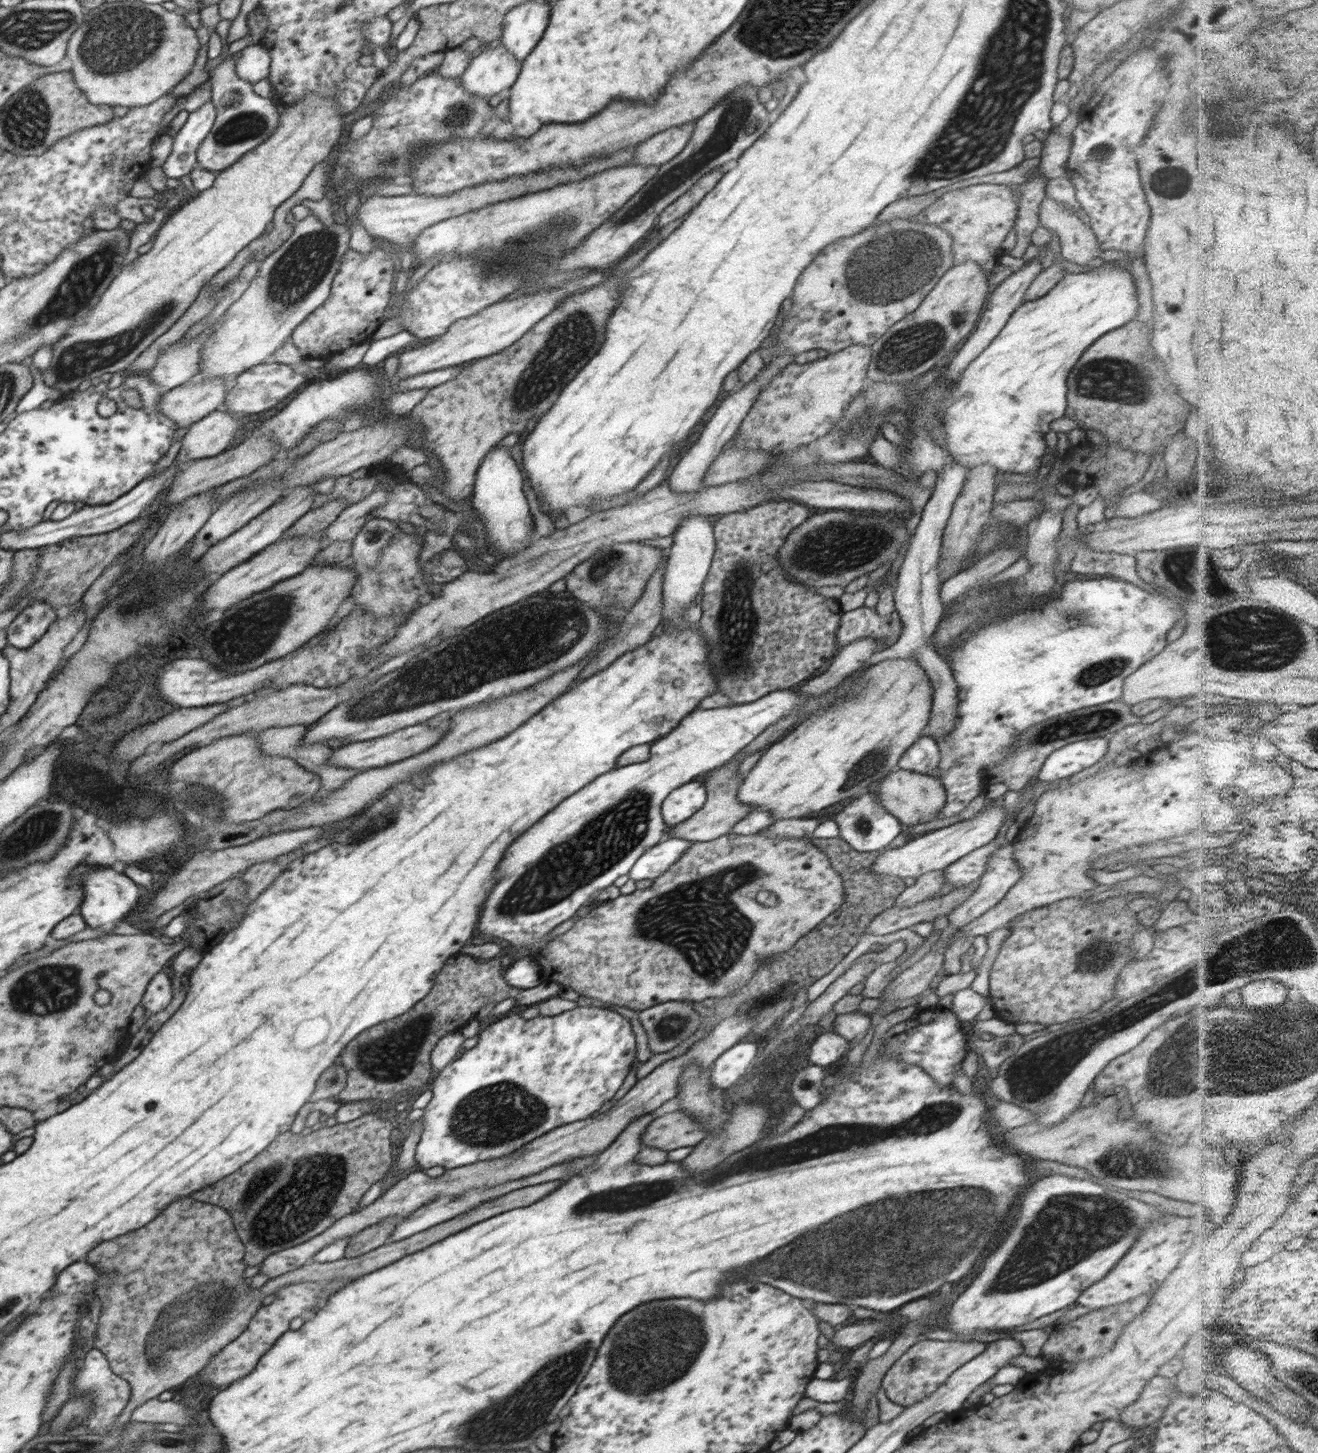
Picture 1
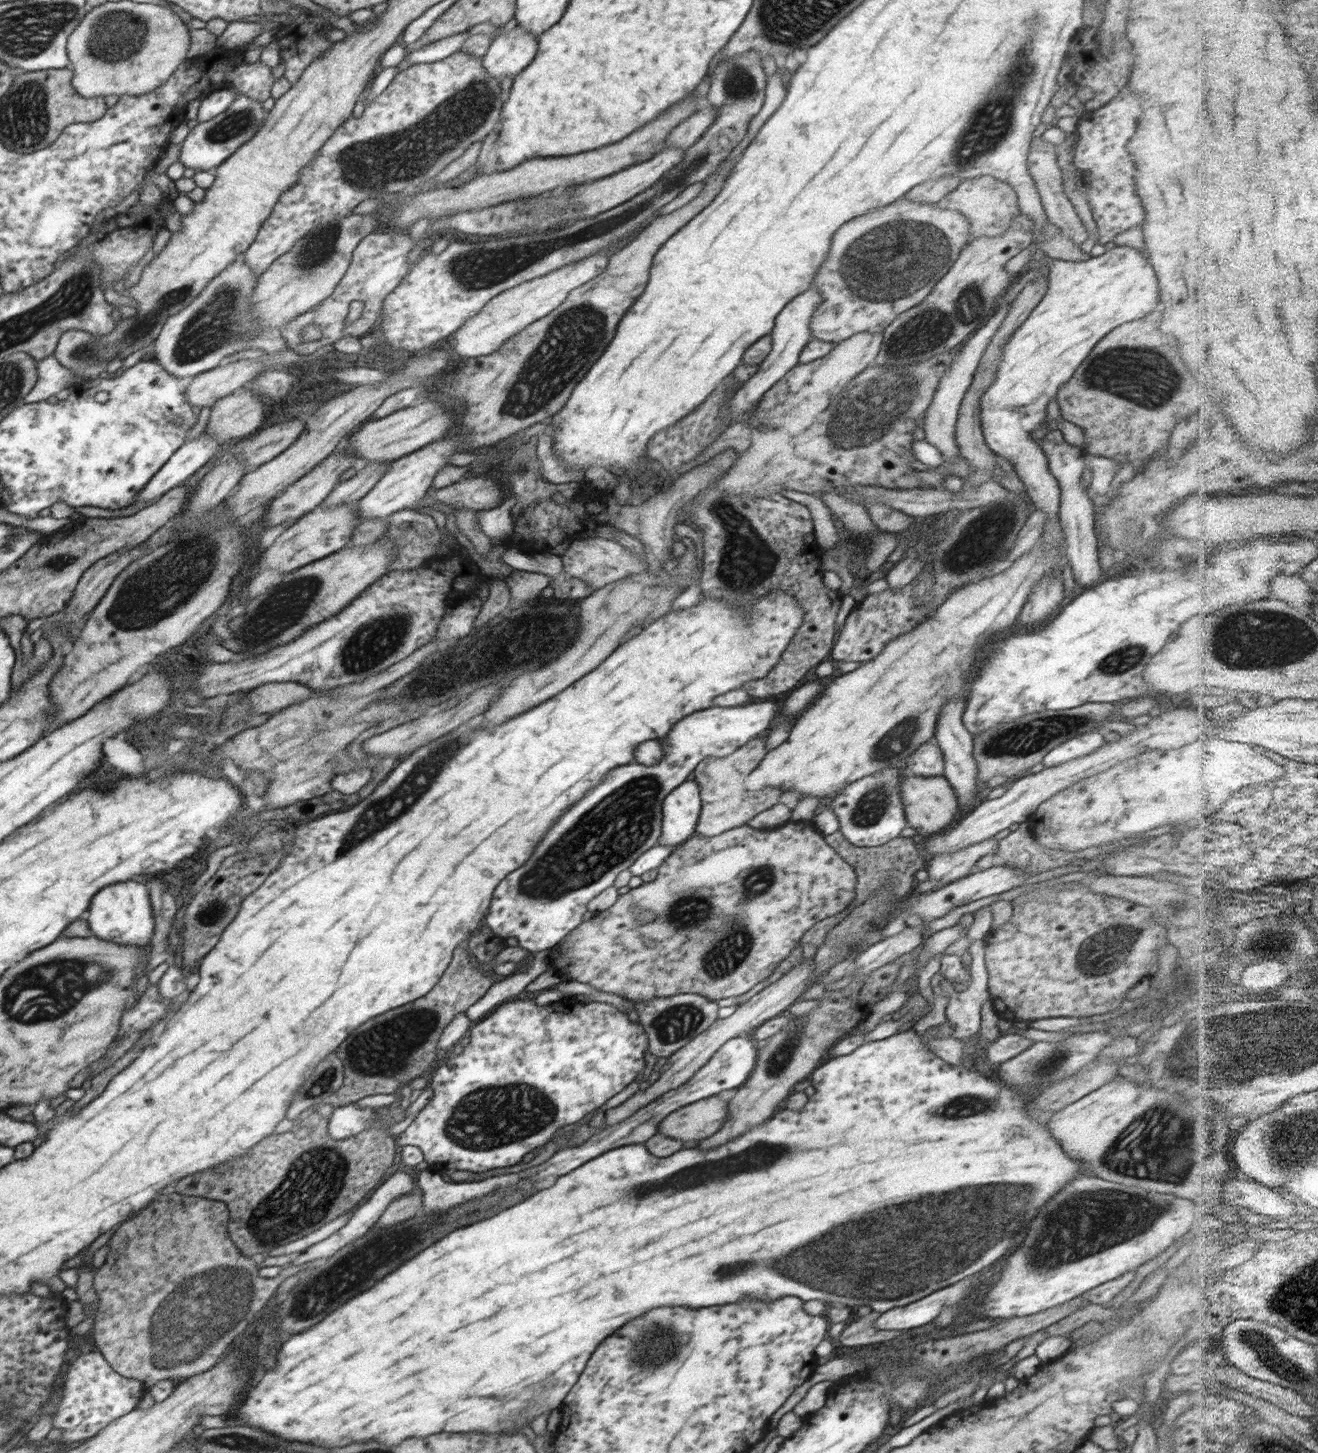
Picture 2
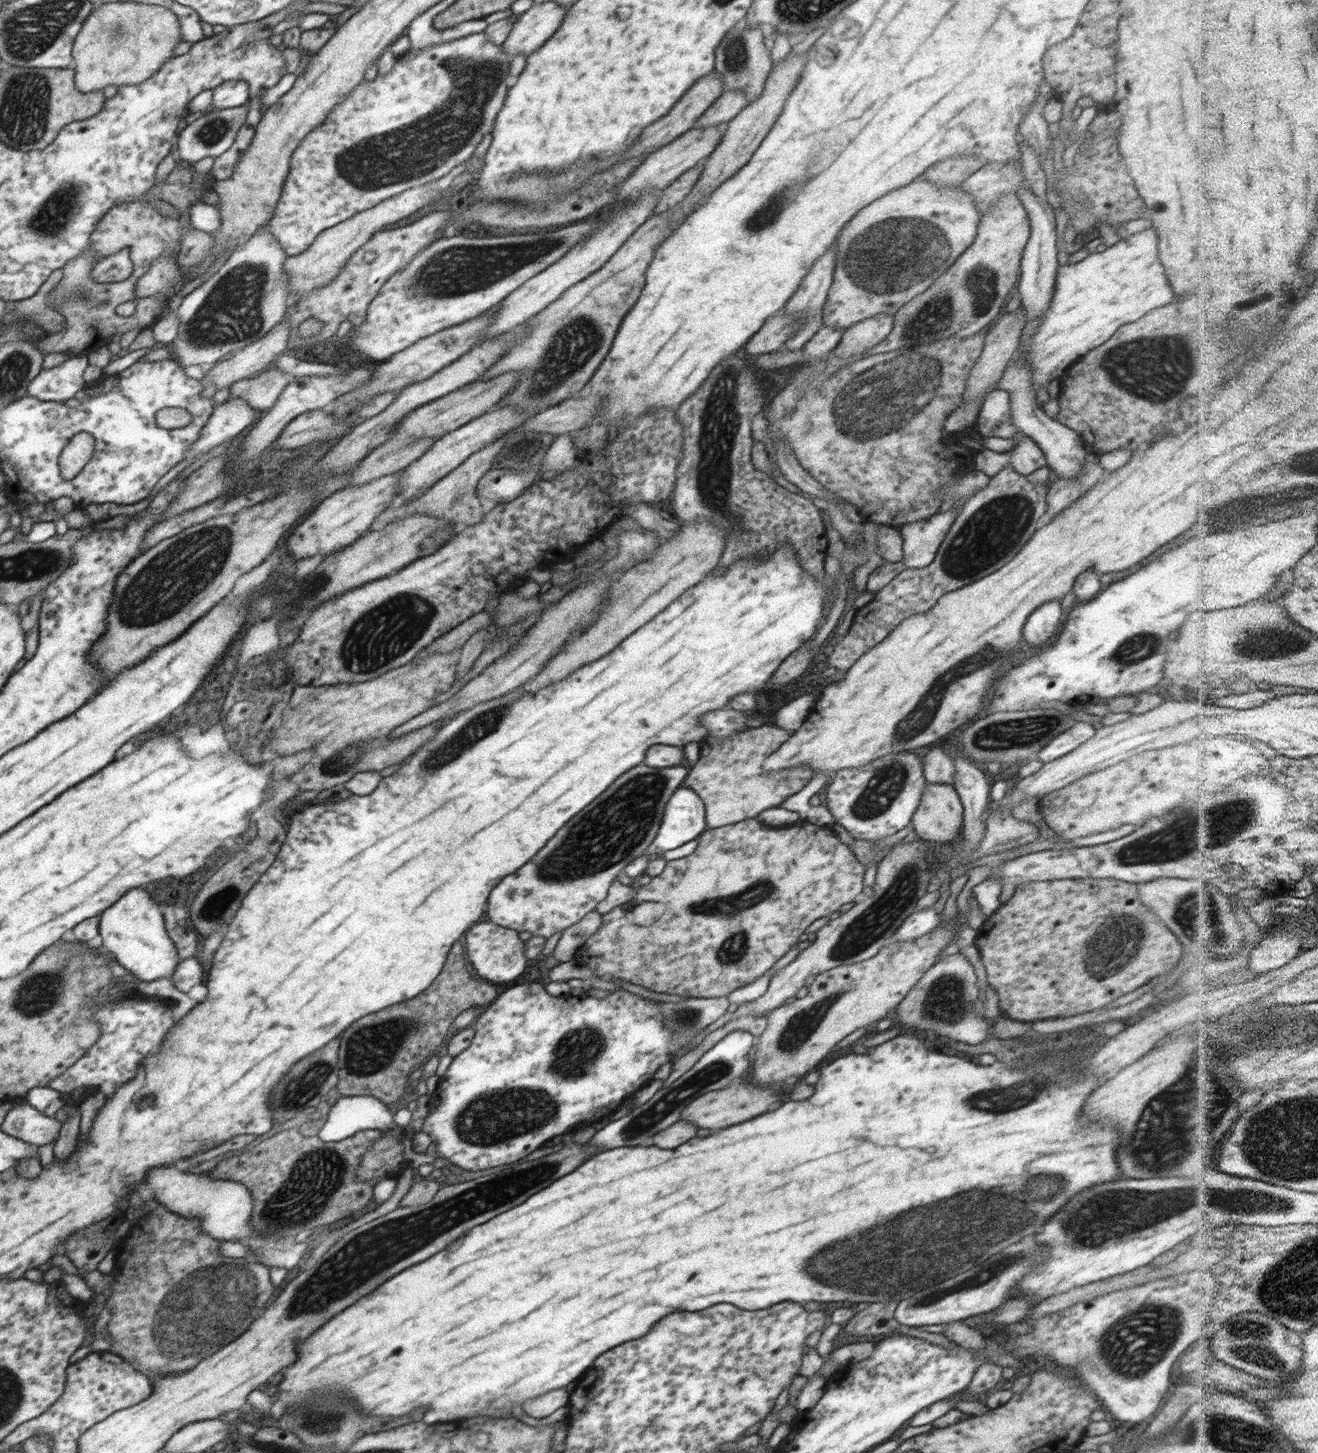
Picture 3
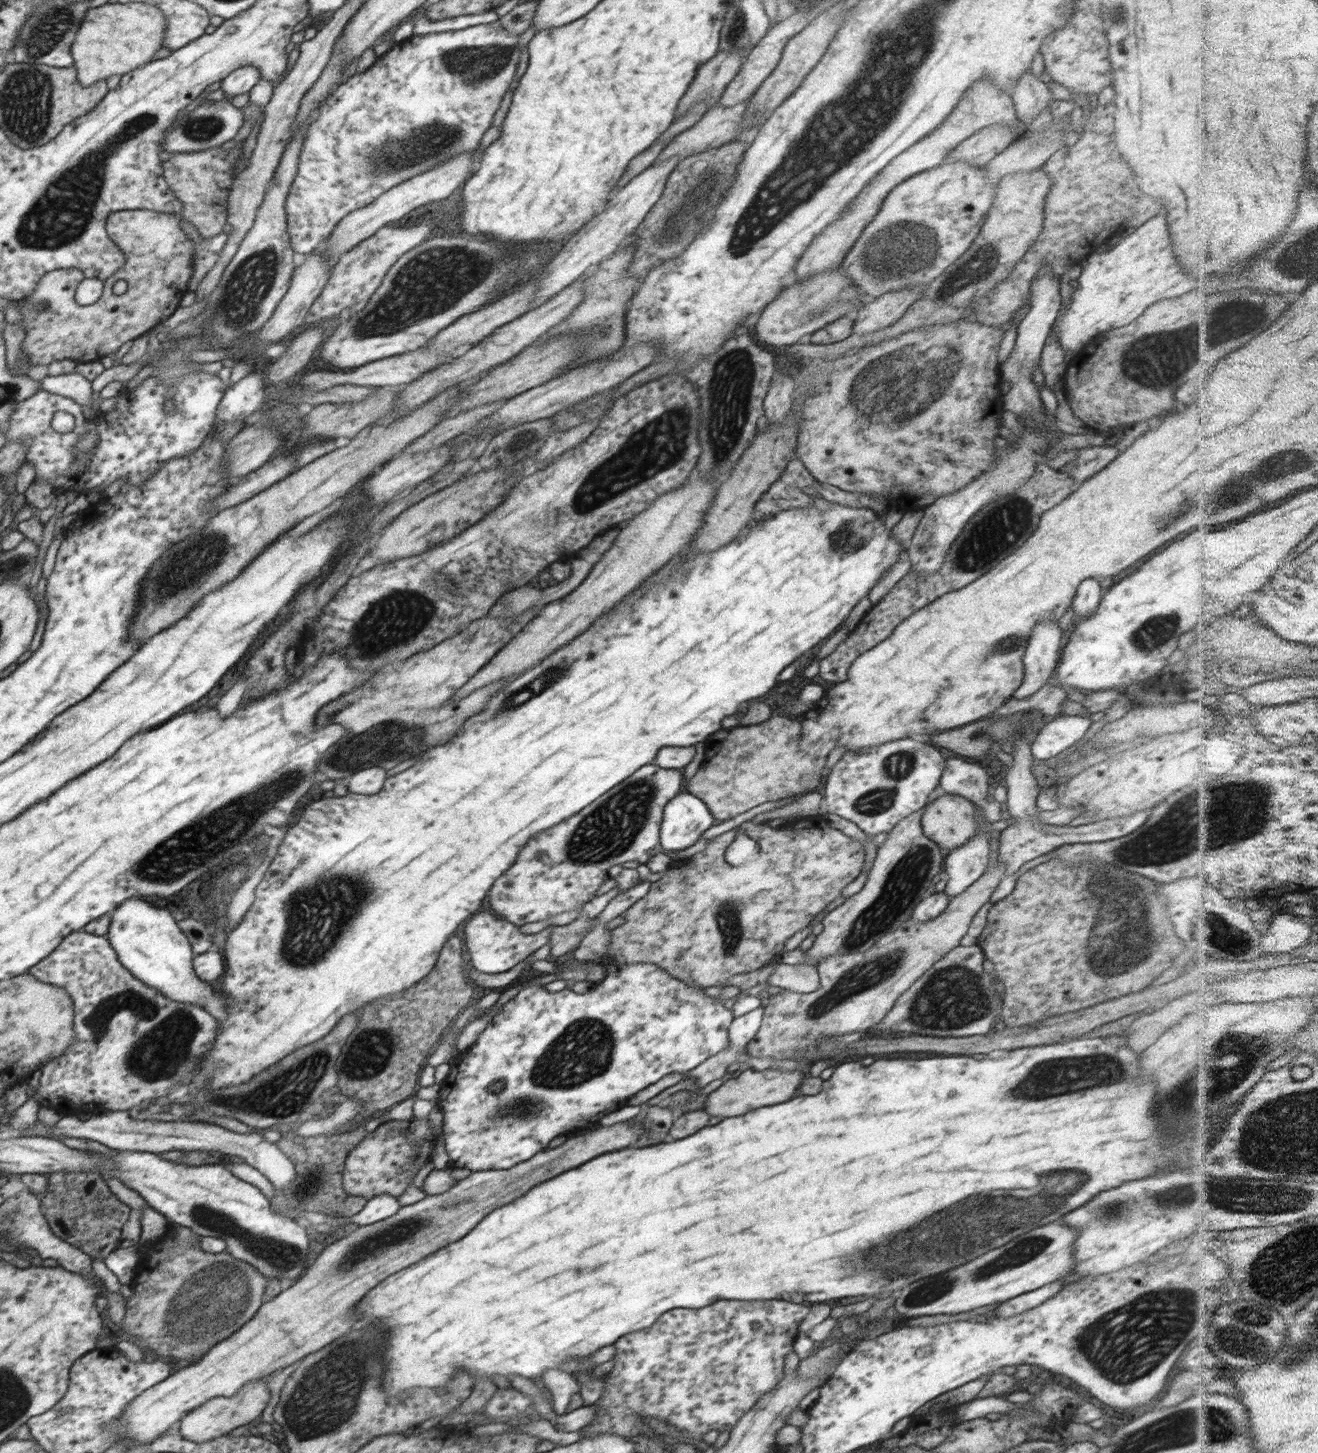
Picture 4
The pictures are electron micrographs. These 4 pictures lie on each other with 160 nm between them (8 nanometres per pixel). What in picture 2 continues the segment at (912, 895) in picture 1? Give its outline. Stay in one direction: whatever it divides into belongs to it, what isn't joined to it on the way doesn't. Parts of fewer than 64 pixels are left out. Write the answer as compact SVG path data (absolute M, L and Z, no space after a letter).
M992 837L978 844L971 844L958 852L949 852L930 859L926 868L929 878L919 882L916 894L939 888L970 874L975 869L978 859L986 854L995 854L998 843L999 841L994 841Z

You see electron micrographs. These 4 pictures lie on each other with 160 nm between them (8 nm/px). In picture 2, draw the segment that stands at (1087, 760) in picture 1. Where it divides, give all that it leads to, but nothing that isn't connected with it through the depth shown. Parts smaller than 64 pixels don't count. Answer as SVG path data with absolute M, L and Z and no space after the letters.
M1093 730L1086 734L1081 734L1074 738L1070 738L1053 748L1041 762L1044 767L1056 767L1064 764L1073 758L1080 758L1087 754L1092 754L1093 750L1098 750L1099 746L1104 744L1103 731Z

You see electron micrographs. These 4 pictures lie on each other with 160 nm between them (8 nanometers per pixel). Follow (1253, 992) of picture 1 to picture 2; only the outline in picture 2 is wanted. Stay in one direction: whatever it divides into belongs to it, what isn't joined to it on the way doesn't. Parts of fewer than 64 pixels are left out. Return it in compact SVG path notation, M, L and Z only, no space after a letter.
M1267 958L1265 962L1256 965L1250 965L1242 970L1243 989L1265 995L1268 991L1274 991L1275 988L1286 986L1290 979L1289 961L1284 962L1275 958Z

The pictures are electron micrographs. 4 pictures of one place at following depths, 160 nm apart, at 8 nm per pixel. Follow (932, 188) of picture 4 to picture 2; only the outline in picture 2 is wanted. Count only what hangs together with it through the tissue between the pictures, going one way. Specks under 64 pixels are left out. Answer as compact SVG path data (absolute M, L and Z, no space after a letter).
M901 197L849 220L831 238L827 257L812 282L823 299L810 319L811 339L836 344L860 332L883 332L899 314L918 306L928 297L935 284L950 270L967 244L968 219L960 212L938 210L938 206L932 206L932 201L918 202L921 201Z

